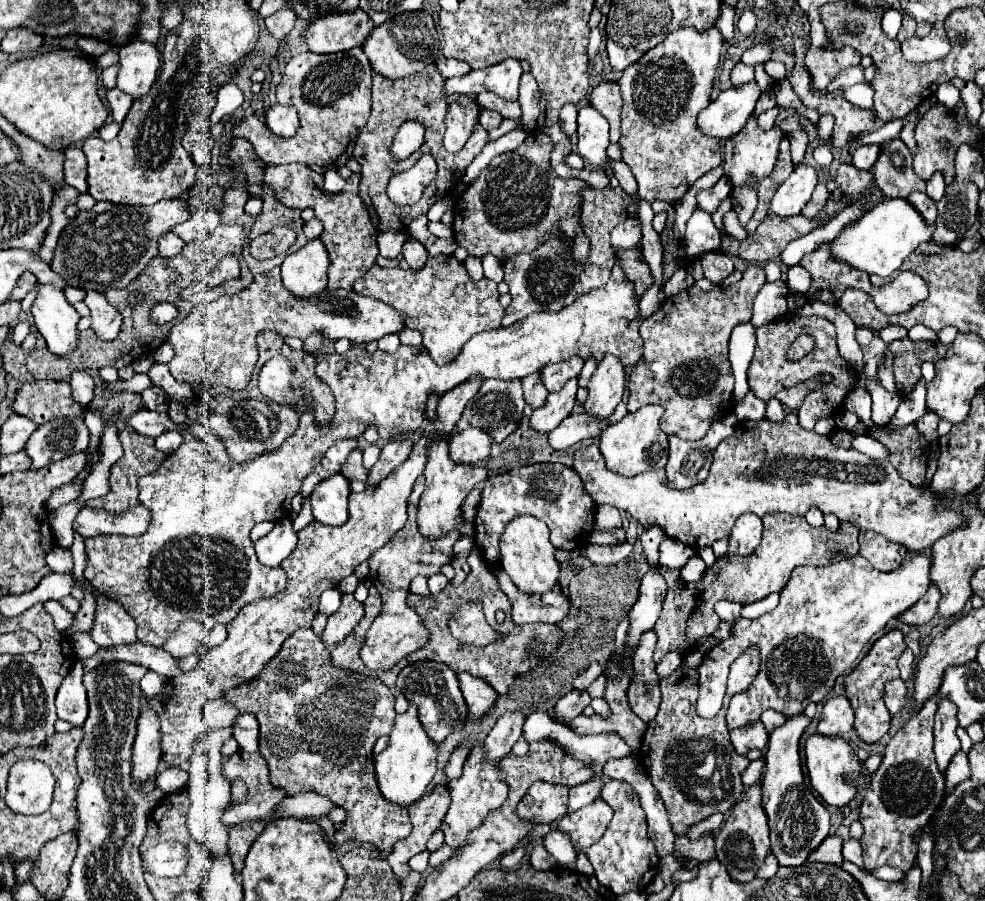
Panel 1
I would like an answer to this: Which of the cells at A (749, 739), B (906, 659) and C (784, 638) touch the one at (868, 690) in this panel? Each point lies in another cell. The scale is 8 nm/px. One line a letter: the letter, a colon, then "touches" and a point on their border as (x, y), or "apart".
A: apart
B: touches (897, 661)
C: touches (851, 669)

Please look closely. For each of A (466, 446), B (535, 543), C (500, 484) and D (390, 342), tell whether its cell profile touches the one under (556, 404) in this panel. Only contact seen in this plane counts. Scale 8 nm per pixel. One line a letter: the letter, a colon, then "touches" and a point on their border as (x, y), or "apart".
A: apart
B: apart
C: apart
D: apart

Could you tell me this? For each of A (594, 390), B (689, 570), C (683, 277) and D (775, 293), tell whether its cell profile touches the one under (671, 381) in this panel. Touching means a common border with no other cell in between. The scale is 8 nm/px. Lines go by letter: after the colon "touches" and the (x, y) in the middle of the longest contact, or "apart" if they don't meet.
A: touches (626, 383)
B: apart
C: touches (679, 292)
D: touches (753, 301)

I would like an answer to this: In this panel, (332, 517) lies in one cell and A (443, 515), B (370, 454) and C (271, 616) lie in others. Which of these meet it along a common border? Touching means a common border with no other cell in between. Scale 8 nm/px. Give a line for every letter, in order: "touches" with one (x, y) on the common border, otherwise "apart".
A: apart
B: apart
C: touches (340, 524)

